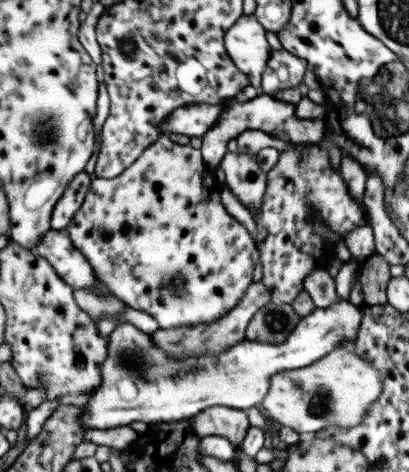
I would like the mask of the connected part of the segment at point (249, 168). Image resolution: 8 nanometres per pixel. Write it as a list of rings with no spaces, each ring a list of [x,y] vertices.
[[[227,152],[218,171],[232,195],[251,215],[255,214],[266,189],[266,173],[258,168],[255,156]]]

